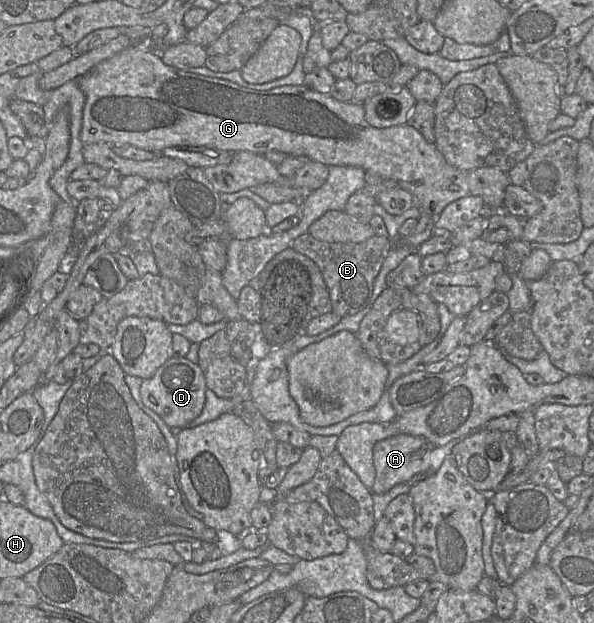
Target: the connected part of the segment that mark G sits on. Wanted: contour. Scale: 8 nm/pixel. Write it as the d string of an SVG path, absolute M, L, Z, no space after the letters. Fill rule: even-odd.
M134 44L101 61L80 77L78 83L85 95L80 133L83 145L100 142L131 145L153 153L174 146L208 146L258 155L280 151L287 156L306 156L327 167L360 167L365 172L396 181L398 187L411 194L413 206L430 215L433 222L449 203L470 195L469 171L449 164L435 144L428 142L414 127L405 123L376 128L366 121L362 104L338 101L330 94L319 93L305 85L285 85L267 91L246 89L225 79L168 66L163 63L159 51L142 44Z

